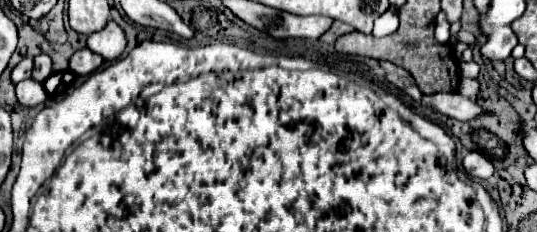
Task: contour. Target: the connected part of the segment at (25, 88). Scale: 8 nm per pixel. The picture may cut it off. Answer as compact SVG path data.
M30 78L16 84L16 98L22 106L38 106L48 98L48 94L40 82Z

